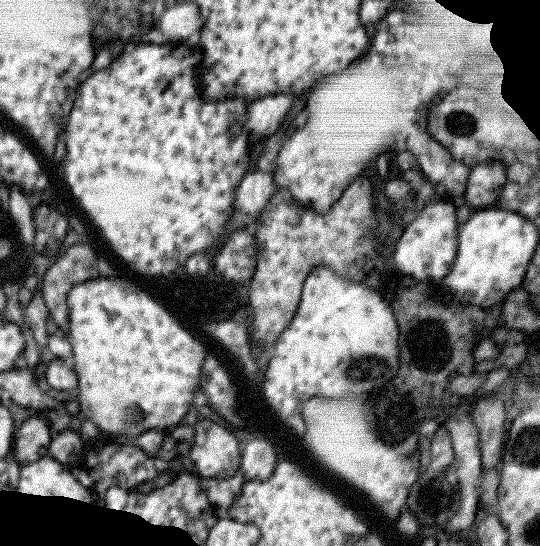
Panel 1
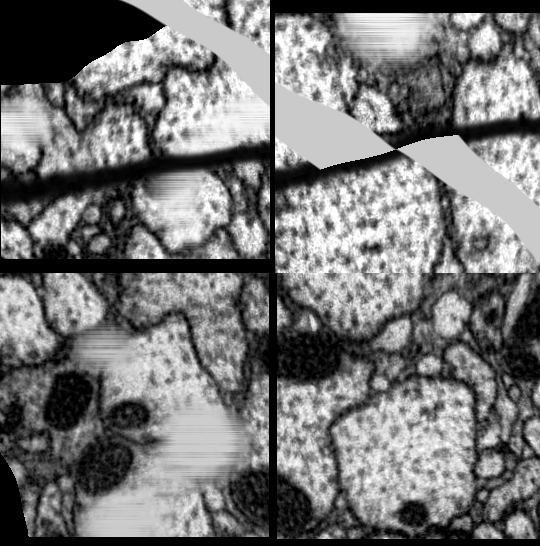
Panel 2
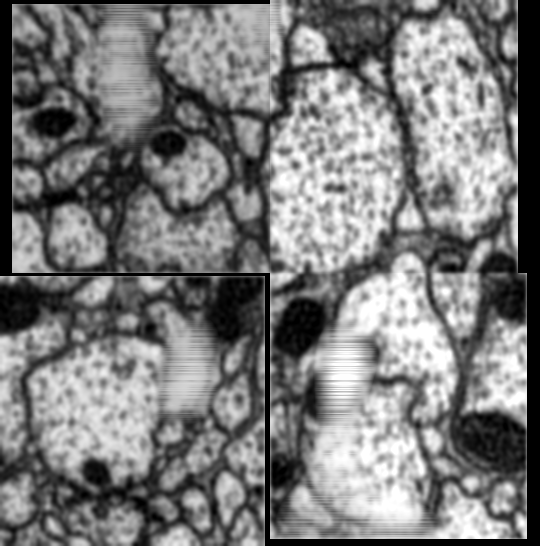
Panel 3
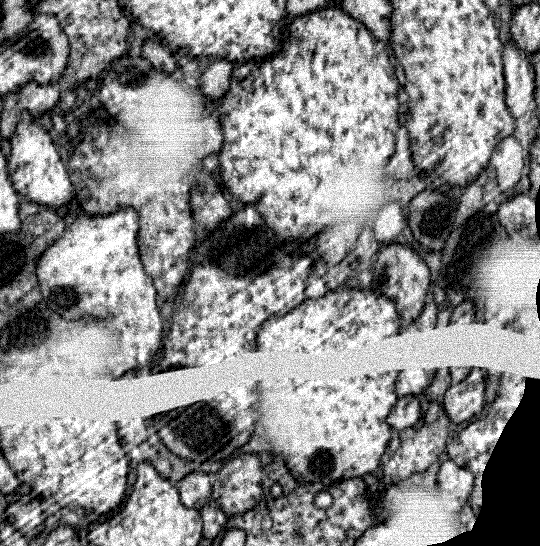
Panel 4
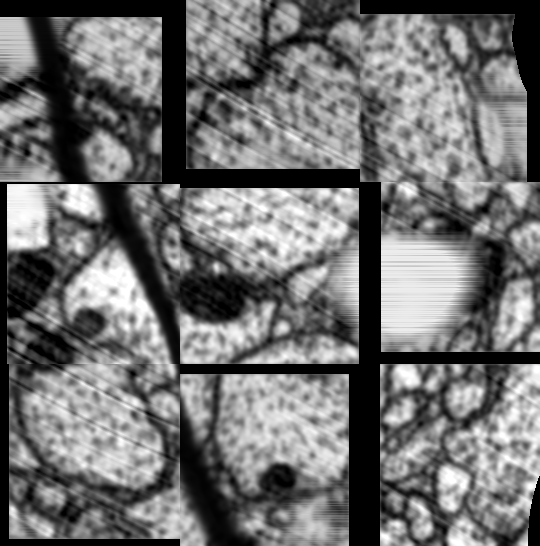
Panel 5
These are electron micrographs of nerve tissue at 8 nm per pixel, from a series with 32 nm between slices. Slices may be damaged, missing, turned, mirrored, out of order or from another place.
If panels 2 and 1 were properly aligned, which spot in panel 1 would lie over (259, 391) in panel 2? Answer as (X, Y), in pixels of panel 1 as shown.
(236, 340)

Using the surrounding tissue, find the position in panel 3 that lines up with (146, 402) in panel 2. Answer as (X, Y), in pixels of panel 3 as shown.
(376, 341)

